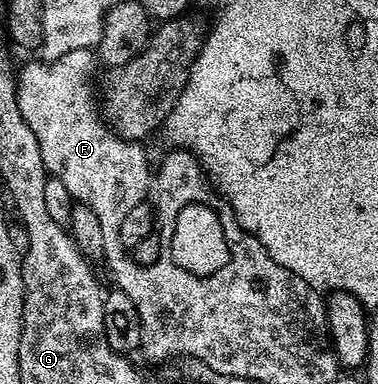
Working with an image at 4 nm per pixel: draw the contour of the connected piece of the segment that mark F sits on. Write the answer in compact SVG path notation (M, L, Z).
M72 49L72 53L64 53L64 57L59 59L37 62L26 63L23 67L21 65L17 72L20 116L34 130L47 176L59 179L68 193L72 193L75 204L88 208L100 221L104 240L102 259L110 273L117 272L125 264L122 262L128 259L127 248L120 241L120 225L124 222L124 216L147 198L146 190L149 192L152 187L152 163L150 167L141 142L122 139L106 126L106 120L100 114L95 84L94 87L90 84L90 78L94 75L94 63L96 67L93 50Z

